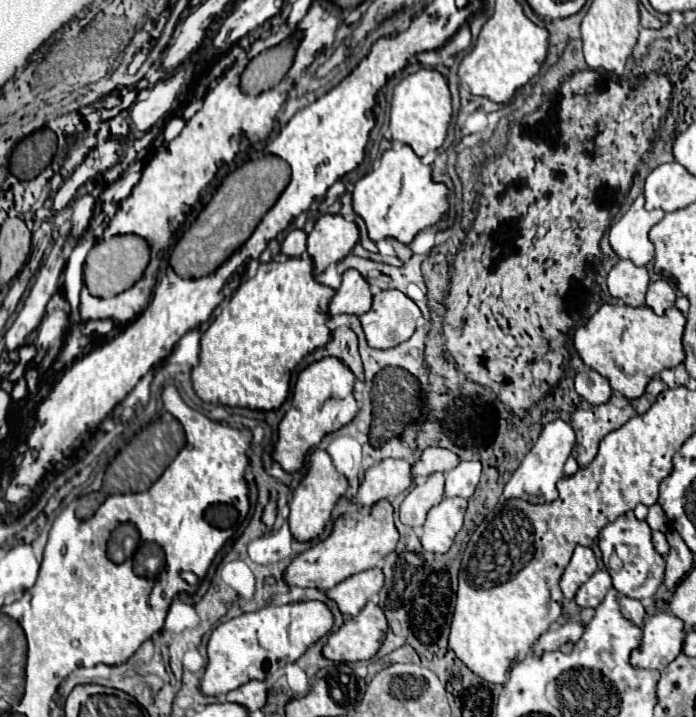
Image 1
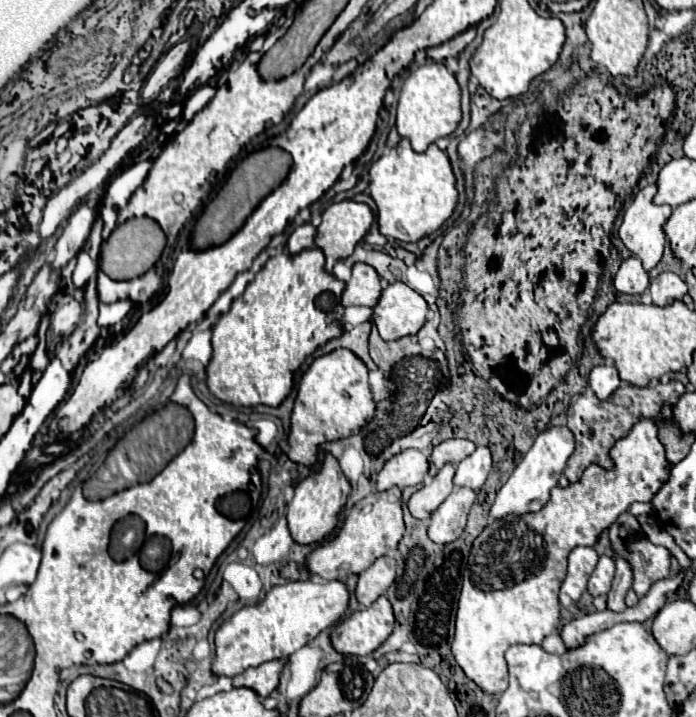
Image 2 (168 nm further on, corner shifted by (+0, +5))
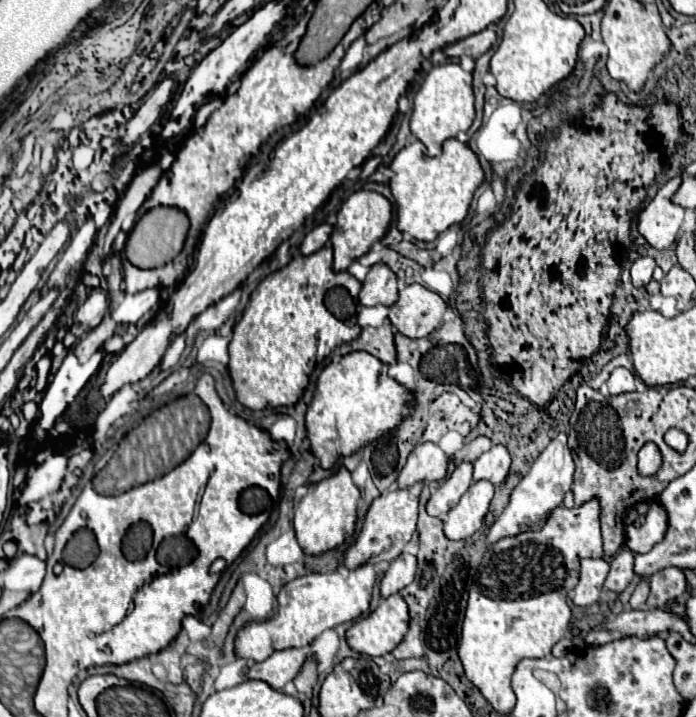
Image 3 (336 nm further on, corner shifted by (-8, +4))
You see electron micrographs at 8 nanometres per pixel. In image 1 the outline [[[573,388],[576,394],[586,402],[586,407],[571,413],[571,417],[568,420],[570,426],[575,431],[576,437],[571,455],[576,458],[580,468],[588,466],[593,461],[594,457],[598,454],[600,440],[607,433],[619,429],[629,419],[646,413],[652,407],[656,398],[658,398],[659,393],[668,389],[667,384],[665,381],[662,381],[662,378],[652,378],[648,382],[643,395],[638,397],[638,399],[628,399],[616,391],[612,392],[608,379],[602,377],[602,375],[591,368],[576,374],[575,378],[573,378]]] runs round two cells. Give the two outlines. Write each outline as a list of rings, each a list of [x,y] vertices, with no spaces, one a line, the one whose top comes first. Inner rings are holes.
[[[591,368],[576,374],[573,378],[573,388],[576,394],[589,406],[602,405],[612,396],[612,388],[608,379]]]
[[[652,378],[651,381],[648,382],[644,394],[638,397],[638,399],[628,399],[622,396],[622,394],[614,391],[609,401],[606,401],[606,403],[595,406],[586,405],[586,407],[571,413],[571,417],[568,421],[572,429],[574,429],[576,437],[571,455],[578,461],[578,466],[580,468],[588,466],[598,454],[600,440],[603,439],[607,433],[619,429],[624,423],[628,422],[629,419],[646,413],[654,404],[656,398],[658,398],[659,393],[662,393],[662,391],[666,389],[668,389],[667,384],[665,381],[662,381],[662,378]]]

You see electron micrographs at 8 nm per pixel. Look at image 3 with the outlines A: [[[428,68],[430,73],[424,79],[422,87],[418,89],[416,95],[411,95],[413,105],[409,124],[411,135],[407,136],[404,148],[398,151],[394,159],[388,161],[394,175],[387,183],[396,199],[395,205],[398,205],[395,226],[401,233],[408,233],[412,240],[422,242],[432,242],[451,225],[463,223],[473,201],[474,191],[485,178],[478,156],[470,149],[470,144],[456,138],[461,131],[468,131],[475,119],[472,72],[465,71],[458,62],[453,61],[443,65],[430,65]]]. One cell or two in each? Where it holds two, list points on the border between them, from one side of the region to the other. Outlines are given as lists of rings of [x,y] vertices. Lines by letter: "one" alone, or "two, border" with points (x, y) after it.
A: two, border (411, 134), (420, 141), (424, 152), (432, 156), (440, 153), (448, 138), (455, 138)

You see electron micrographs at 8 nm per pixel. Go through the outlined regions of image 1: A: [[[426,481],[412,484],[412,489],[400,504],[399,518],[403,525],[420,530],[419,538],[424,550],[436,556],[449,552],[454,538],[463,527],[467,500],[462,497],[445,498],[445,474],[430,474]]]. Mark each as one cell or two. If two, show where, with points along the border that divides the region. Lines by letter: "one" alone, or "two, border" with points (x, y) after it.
A: two, border (445, 498), (426, 513), (423, 525), (419, 529)

